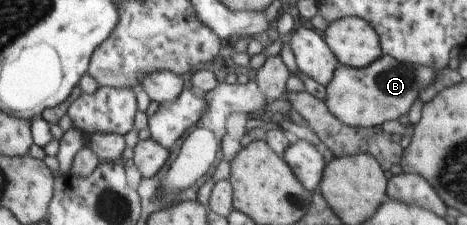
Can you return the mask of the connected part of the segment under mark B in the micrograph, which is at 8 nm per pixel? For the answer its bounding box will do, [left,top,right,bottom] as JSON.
[323,54,439,127]

